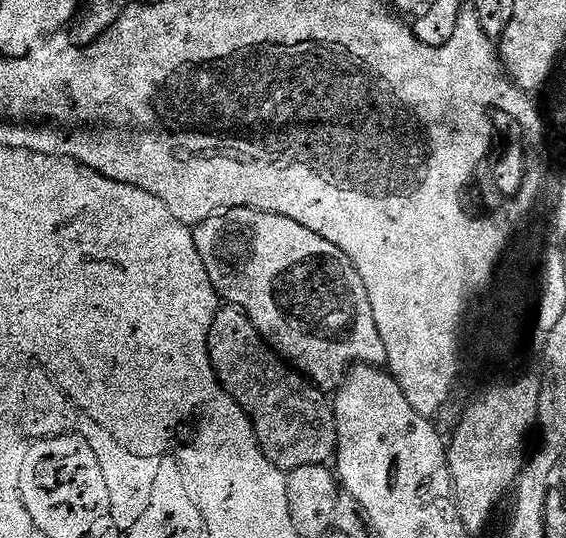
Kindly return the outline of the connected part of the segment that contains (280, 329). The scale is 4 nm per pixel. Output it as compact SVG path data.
M252 208L216 212L194 225L193 231L209 282L213 282L220 297L228 305L240 308L271 349L323 393L334 393L347 369L354 365L386 365L385 344L381 342L377 322L373 322L373 306L365 282L361 282L361 274L357 274L353 262L333 242L321 234L313 234L313 230L305 230L293 218Z

